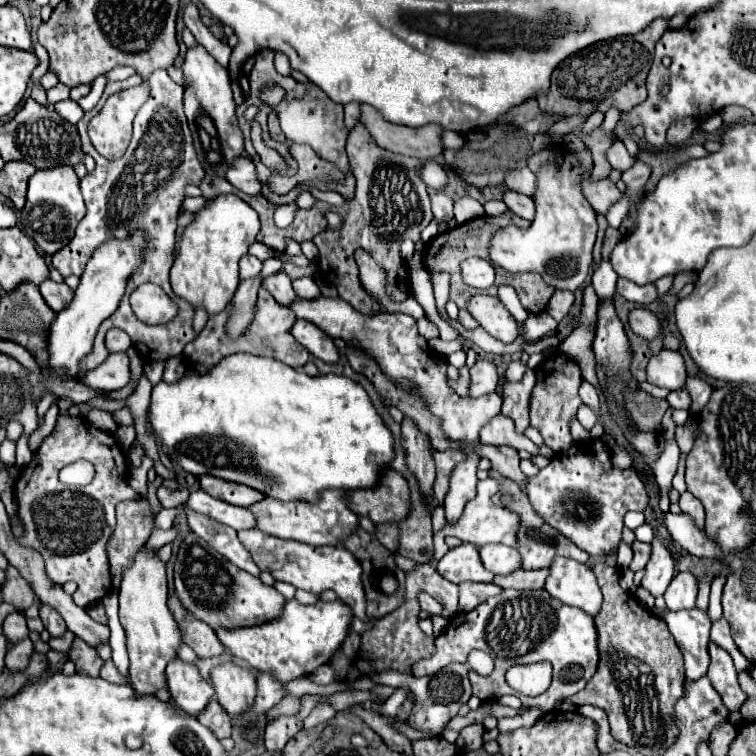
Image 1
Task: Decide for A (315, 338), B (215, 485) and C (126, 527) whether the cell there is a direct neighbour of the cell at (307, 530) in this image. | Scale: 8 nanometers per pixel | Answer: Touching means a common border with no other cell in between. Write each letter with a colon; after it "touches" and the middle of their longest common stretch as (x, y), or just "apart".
A: apart
B: touches (256, 502)
C: apart

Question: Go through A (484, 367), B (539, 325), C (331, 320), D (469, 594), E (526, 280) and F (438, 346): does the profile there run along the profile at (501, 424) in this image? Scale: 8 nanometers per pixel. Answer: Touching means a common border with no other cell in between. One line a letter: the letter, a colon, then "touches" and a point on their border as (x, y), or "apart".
A: apart
B: apart
C: touches (484, 426)
D: apart
E: apart
F: apart

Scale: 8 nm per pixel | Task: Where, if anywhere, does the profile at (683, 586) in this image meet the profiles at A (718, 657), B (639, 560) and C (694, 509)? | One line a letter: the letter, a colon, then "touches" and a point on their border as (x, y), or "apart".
A: apart
B: apart
C: apart

